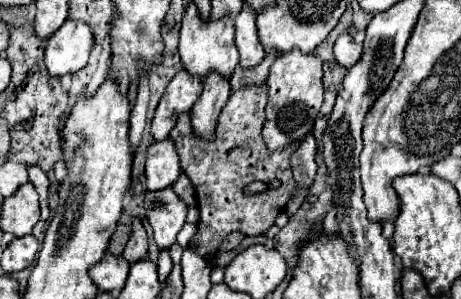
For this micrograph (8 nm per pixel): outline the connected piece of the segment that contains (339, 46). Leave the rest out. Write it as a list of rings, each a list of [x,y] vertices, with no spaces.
[[[344,32],[342,36],[338,36],[334,44],[334,56],[336,56],[336,62],[348,70],[360,60],[362,44],[358,44],[348,32]]]

